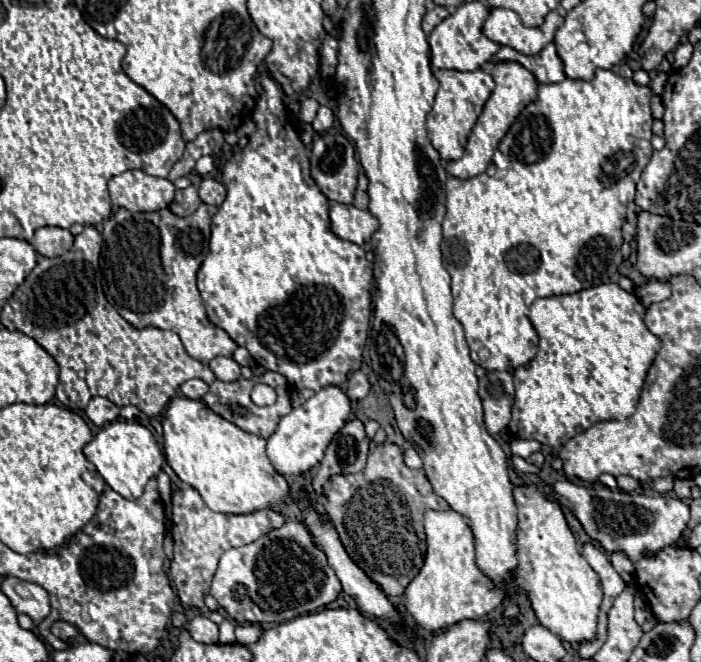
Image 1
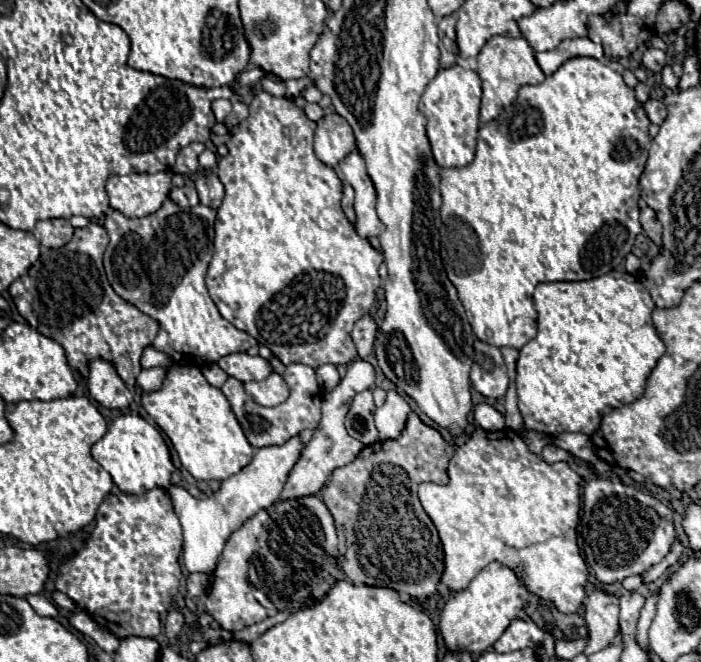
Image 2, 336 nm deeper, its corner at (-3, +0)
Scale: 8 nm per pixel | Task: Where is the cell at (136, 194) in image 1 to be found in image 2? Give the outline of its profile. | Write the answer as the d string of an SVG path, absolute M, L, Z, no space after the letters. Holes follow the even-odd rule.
M161 171L161 173L153 173L153 175L139 175L139 173L131 173L125 177L113 175L107 181L107 195L109 195L109 205L117 211L121 211L127 217L145 217L155 213L163 201L167 199L169 191L171 191L171 171Z

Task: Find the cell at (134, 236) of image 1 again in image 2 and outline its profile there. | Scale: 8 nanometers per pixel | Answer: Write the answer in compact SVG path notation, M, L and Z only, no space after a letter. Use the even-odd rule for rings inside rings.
M171 199L159 211L141 219L129 219L115 209L105 213L105 229L111 239L105 251L107 279L119 297L159 323L159 333L151 345L175 363L217 361L223 355L249 349L251 335L221 317L205 287L205 273L213 257L215 215L205 205L185 213ZM143 241L155 241L157 249L145 247Z

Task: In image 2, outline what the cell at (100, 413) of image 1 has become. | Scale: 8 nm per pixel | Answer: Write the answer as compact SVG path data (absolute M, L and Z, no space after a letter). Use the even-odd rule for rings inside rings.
M91 359L89 361L89 393L95 401L109 409L125 409L129 405L132 392L117 375L113 363L105 359Z

